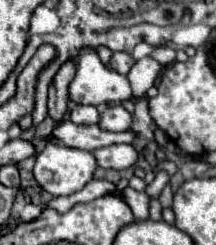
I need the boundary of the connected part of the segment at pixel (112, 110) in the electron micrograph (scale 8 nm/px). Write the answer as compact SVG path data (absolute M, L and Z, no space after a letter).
M114 105L102 113L98 125L108 131L126 131L132 125L132 115L122 105Z

